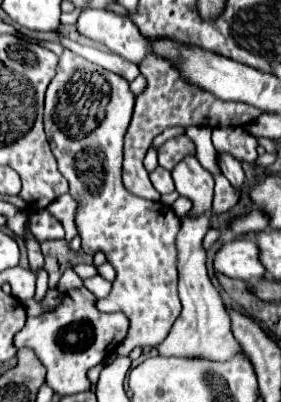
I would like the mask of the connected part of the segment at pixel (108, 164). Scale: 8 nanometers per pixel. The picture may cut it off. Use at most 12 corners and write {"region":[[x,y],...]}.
{"region":[[70,50],[44,128],[78,202],[72,250],[116,268],[116,356],[180,316],[178,216],[126,192],[126,78]]}

